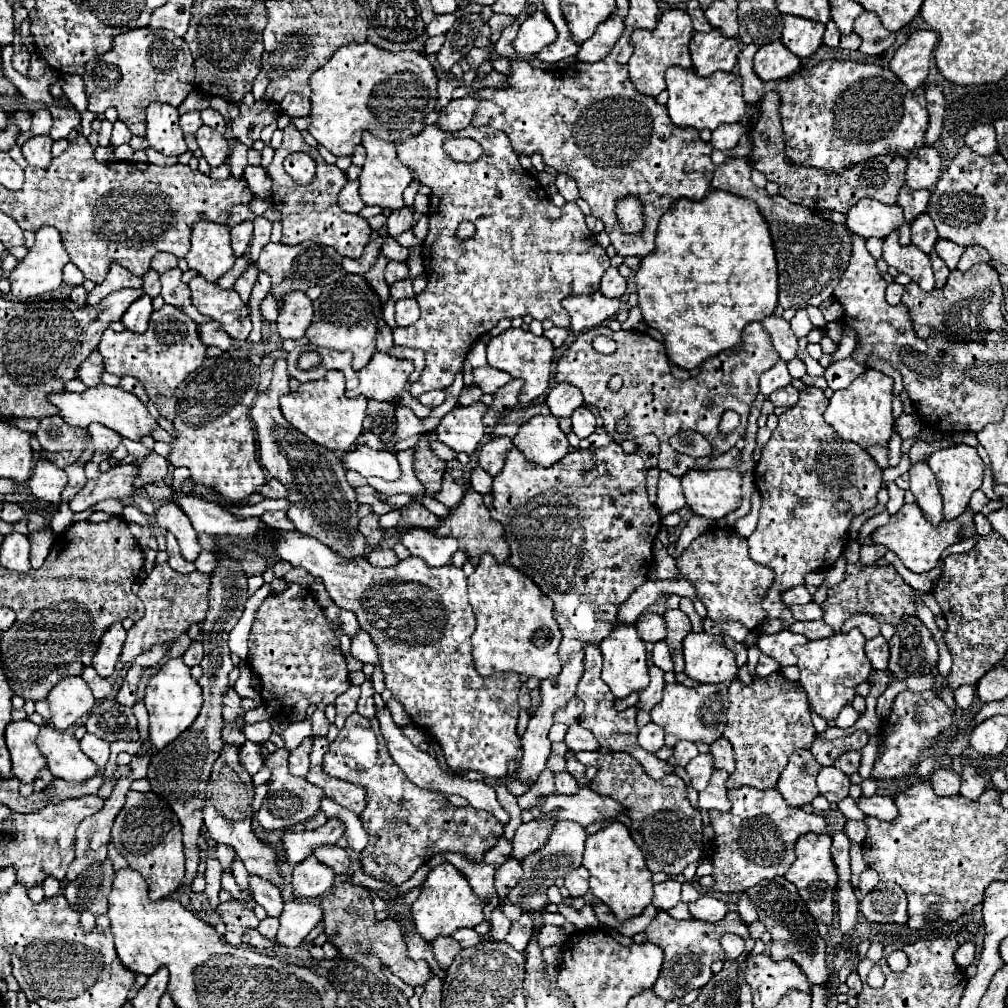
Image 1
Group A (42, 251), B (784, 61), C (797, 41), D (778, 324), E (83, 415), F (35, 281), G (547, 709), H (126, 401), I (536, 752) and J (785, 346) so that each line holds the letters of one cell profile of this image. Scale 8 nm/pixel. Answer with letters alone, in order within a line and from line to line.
A F
B
C
D J
E H
G I

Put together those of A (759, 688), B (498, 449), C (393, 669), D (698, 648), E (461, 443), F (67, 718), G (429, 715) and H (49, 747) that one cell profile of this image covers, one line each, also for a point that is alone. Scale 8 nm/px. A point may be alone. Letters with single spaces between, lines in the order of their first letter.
A
B
C G
D
E
F
H

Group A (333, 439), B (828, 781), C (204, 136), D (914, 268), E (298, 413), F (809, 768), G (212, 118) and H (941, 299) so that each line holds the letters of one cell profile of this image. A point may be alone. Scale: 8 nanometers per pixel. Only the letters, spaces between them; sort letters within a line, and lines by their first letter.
A E
B
C
D
F
G
H

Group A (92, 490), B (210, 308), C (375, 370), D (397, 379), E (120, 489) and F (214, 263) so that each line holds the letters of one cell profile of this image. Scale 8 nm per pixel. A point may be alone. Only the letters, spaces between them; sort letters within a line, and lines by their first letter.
A E
B
C D
F

